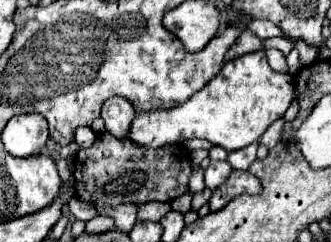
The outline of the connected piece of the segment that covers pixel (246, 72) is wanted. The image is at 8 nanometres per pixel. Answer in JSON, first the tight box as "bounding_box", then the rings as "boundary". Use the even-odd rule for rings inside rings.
{"bounding_box":[130,50,294,152],"boundary":[[[260,50],[228,60],[222,70],[182,106],[138,114],[130,128],[130,140],[142,146],[158,148],[188,138],[204,138],[232,152],[256,142],[272,122],[284,116],[292,100],[294,76],[276,74],[268,64],[266,54]]]}

